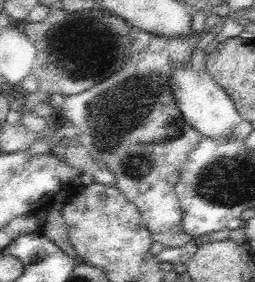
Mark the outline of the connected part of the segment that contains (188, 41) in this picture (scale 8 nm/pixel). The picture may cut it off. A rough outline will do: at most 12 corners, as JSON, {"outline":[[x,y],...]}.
{"outline":[[199,33],[153,34],[59,116],[117,178],[154,241],[179,248],[169,185],[202,134],[169,76]]}

